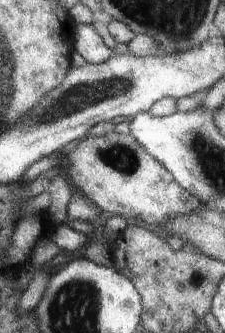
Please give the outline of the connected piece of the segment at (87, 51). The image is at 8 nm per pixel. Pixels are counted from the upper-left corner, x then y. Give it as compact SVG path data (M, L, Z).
M76 24L73 31L74 48L88 63L100 65L115 55L114 51L103 43L92 25Z

